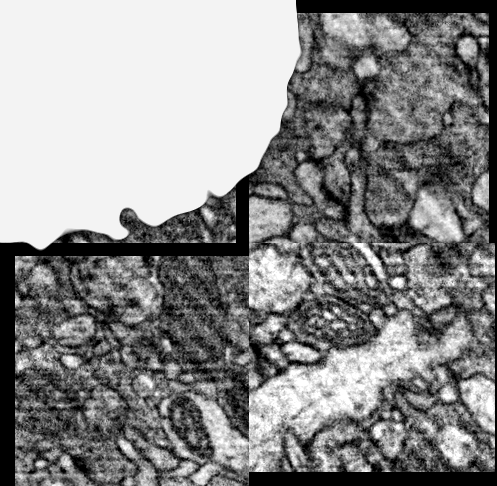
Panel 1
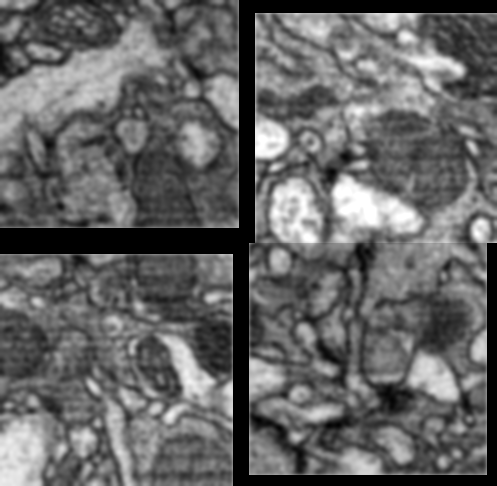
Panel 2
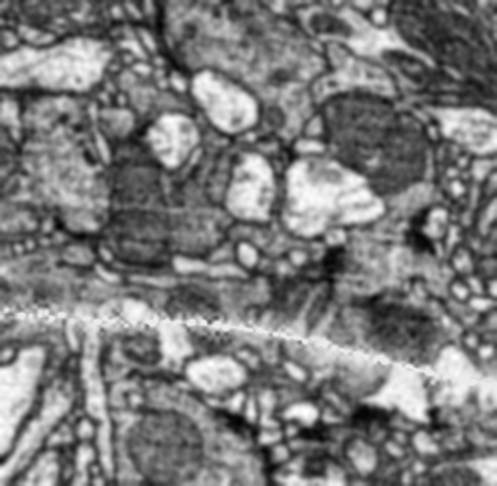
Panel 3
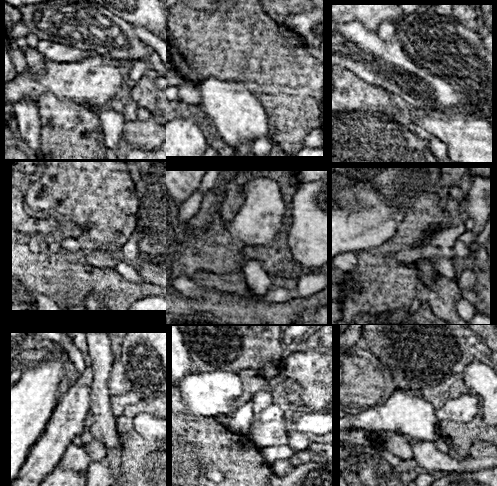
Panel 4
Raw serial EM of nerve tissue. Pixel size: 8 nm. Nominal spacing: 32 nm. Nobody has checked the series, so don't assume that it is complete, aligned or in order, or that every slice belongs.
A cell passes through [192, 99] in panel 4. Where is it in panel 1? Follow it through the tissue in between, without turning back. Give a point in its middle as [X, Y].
[449, 395]

